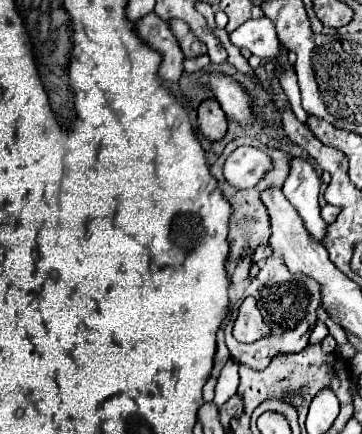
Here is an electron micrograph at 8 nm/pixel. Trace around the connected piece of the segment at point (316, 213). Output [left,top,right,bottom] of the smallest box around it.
[282,158,328,242]

